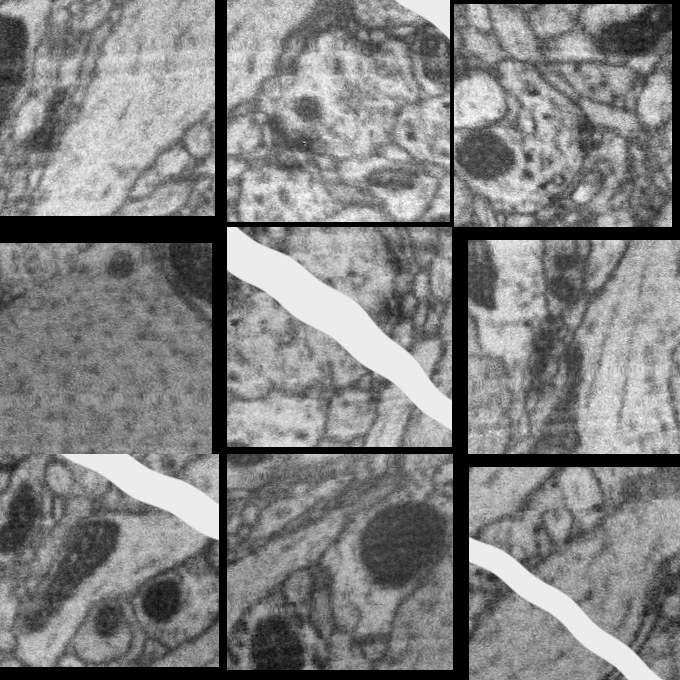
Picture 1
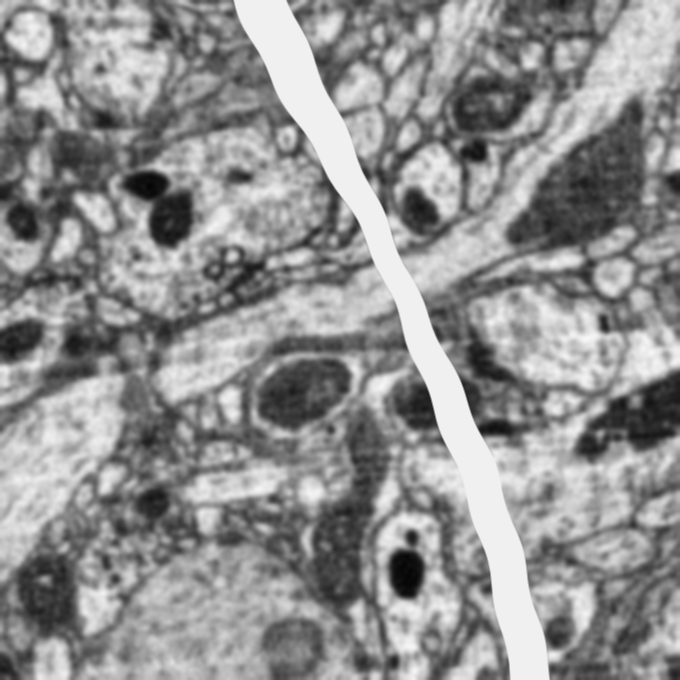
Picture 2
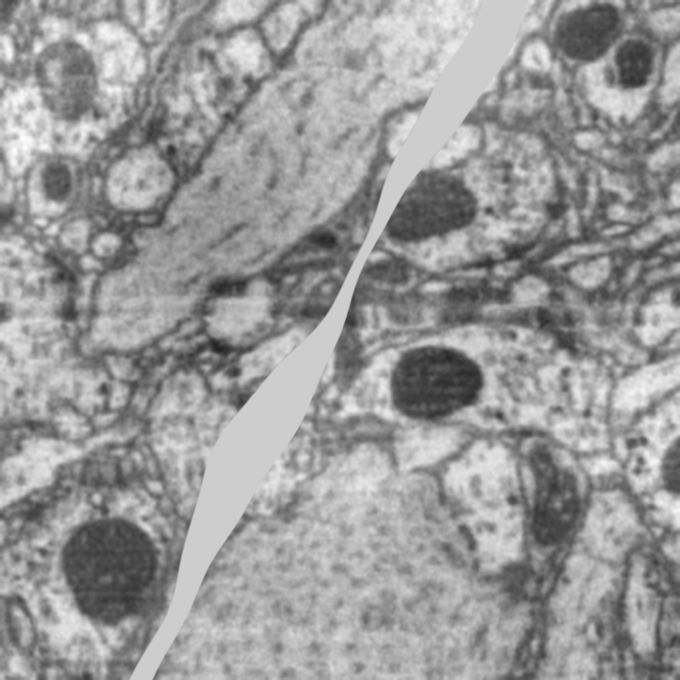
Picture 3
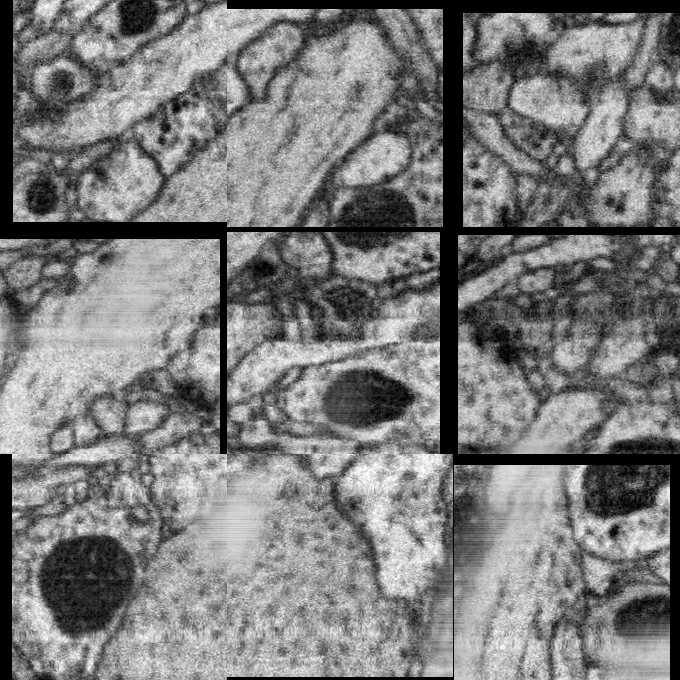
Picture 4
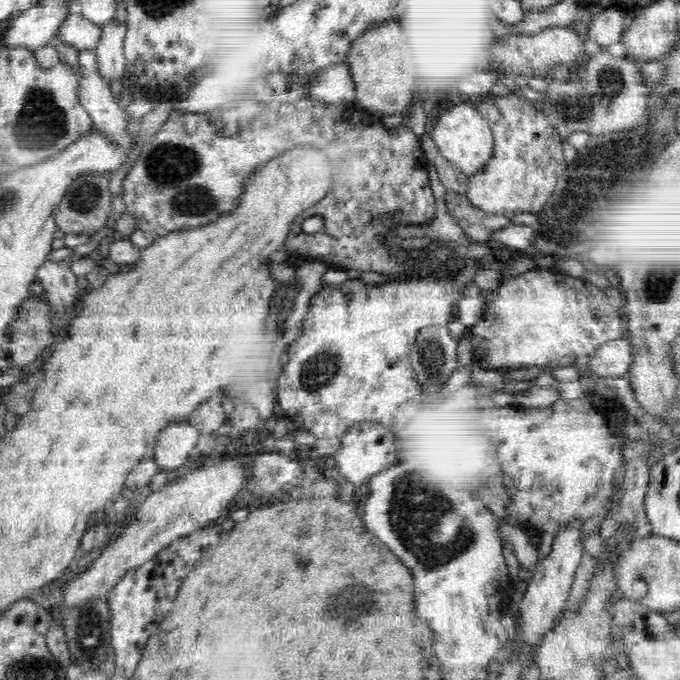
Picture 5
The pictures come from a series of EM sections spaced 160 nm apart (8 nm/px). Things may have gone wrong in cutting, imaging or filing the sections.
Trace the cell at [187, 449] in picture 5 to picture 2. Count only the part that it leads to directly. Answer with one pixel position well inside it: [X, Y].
[113, 472]

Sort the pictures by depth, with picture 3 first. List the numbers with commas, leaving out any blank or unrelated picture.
3, 4, 1, 5, 2

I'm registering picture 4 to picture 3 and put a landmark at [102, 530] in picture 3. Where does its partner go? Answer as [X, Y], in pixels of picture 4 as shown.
[76, 551]

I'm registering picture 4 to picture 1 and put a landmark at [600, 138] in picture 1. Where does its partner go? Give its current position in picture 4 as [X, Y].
[527, 189]

